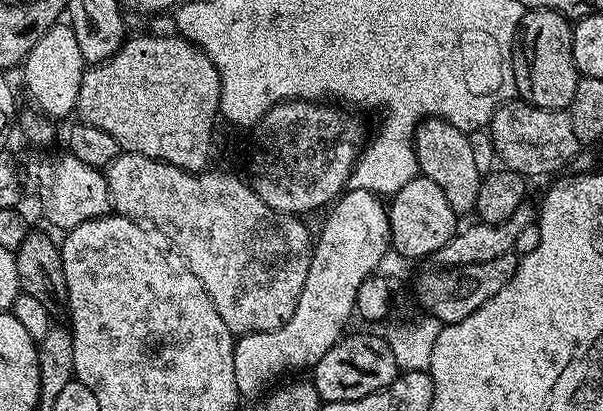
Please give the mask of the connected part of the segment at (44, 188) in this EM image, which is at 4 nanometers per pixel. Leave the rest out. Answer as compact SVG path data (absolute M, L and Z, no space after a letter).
M62 153L53 164L41 163L37 167L37 191L41 194L41 207L45 210L45 215L49 218L49 223L53 227L61 227L62 232L71 230L75 225L83 225L92 219L98 219L110 214L111 200L109 198L109 186L105 180L104 170L83 165L79 157Z

